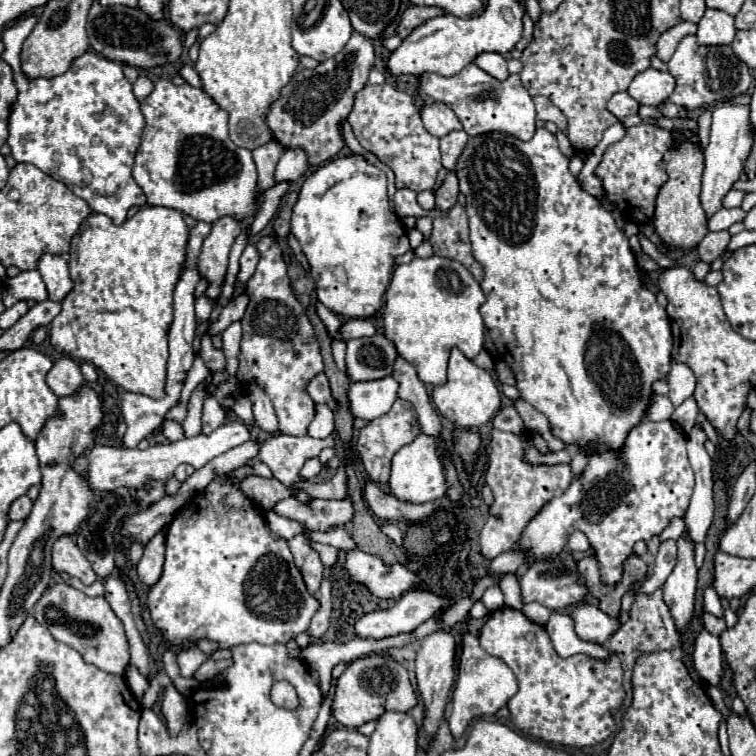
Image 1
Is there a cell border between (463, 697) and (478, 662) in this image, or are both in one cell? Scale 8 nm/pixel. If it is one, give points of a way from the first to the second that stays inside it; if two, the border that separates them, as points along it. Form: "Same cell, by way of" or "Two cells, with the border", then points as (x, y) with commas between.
Same cell, by way of (480, 680)

